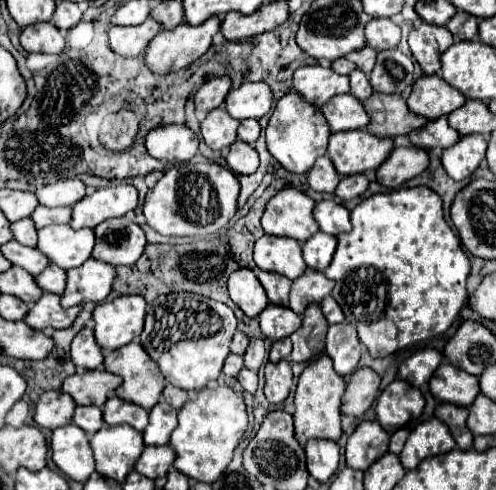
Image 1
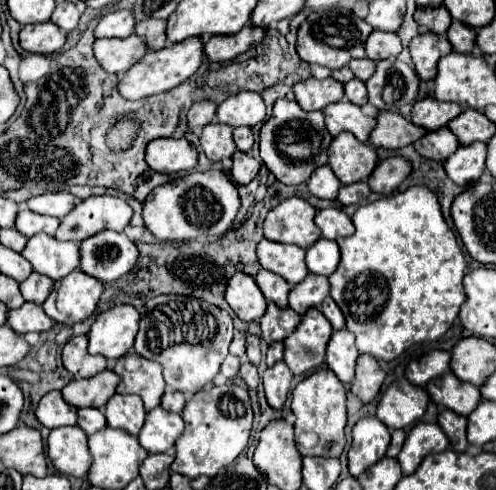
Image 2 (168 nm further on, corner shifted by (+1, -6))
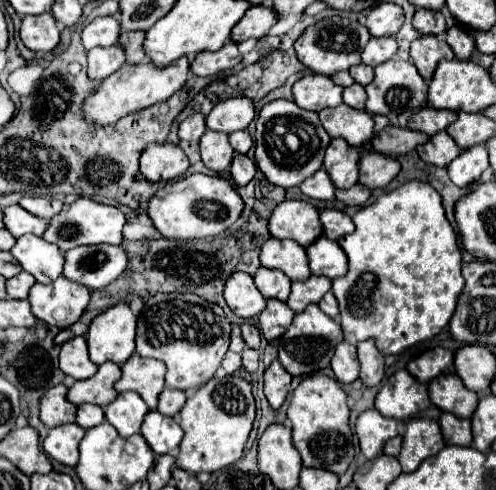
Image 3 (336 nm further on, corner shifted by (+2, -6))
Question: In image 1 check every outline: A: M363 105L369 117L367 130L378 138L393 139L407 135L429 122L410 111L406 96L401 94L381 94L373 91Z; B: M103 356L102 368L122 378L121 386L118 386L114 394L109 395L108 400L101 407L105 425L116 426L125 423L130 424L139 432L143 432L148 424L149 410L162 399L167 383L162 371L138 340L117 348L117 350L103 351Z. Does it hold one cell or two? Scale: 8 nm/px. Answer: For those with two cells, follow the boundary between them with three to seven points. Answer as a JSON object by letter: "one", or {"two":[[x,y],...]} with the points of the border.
{"A":"one","B":{"two":[[114,394],[128,401],[134,401],[148,410]]}}

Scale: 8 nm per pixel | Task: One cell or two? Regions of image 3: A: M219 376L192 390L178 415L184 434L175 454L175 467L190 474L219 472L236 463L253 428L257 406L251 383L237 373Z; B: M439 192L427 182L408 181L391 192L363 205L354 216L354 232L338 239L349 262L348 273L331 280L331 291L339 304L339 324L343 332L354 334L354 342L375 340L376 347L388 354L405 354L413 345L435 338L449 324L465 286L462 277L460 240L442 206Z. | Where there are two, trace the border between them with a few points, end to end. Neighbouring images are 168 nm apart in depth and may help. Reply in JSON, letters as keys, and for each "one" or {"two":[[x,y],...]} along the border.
{"A":"one","B":"one"}

